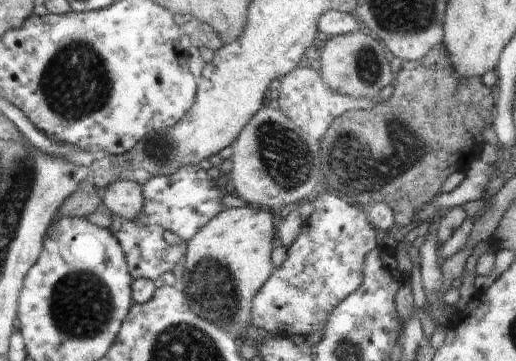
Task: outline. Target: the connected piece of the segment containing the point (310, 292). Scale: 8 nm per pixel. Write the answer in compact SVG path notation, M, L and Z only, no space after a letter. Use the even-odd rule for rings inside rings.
M323 194L313 202L313 214L302 222L301 232L287 249L287 257L281 266L274 267L269 280L261 286L251 302L251 328L264 329L278 337L290 338L295 334L307 337L317 330L323 331L329 314L339 302L353 294L363 282L365 257L378 247L380 233L369 222L366 208L346 200L339 194Z

